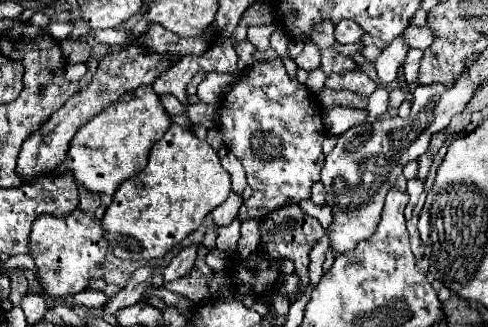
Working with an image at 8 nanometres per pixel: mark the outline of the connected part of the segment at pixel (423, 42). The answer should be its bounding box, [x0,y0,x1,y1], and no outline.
[402,27,434,51]

